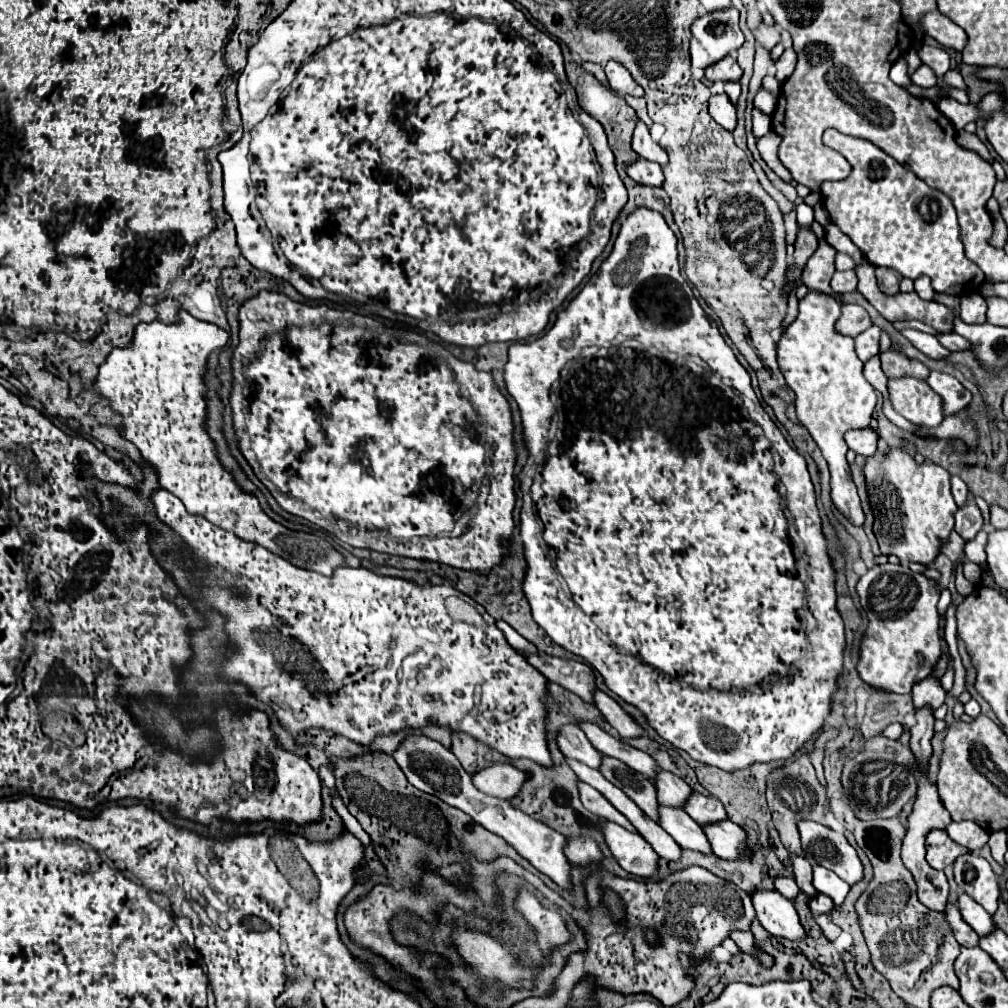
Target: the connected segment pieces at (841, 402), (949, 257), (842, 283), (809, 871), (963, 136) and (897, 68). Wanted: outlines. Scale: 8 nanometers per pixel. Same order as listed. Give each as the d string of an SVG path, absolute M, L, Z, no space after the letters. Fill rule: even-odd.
M811 290L805 298L799 300L797 318L785 328L777 342L777 362L787 380L787 386L795 392L799 422L809 430L829 464L831 498L835 506L845 516L849 516L853 524L863 524L865 512L851 480L851 470L845 458L849 448L843 436L847 430L869 426L877 398L873 386L863 376L863 362L857 358L855 340L835 330L839 316L841 304L833 296Z
M827 128L823 142L841 152L851 164L851 174L845 180L821 184L823 204L829 210L831 222L865 252L873 266L893 268L911 280L929 276L933 288L943 294L965 296L967 292L977 292L985 276L981 268L965 256L955 208L943 192L929 188L869 140ZM927 204L939 206L939 218L931 214ZM921 206L925 206L923 212L919 210Z
M847 270L847 272L835 272L833 280L831 280L831 288L833 292L849 292L855 290L858 279L855 270Z
M791 856L791 862L793 862L795 882L801 888L801 892L805 892L809 898L817 896L819 892L813 888L813 868L807 862L807 858L803 858L803 856Z
M961 130L961 132L957 132L957 142L963 146L963 148L969 148L969 150L975 150L975 152L985 152L985 156L989 154L989 150L987 150L987 146L975 136L975 134L969 134L969 132L965 132L965 130Z
M901 58L897 60L893 66L891 66L891 80L897 84L897 86L909 86L911 84L911 78L909 78L909 72L907 72L907 60Z

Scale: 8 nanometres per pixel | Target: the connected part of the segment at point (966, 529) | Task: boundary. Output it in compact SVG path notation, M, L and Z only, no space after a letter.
M969 494L969 502L957 510L955 514L955 530L961 534L961 538L965 542L973 540L975 534L983 528L983 516L973 500L973 496Z

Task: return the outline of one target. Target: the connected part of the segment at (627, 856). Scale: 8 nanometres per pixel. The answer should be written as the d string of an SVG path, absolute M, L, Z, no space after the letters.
M603 822L605 842L609 844L615 860L623 870L633 876L653 878L659 870L657 852L643 840L643 836L629 832L615 822Z

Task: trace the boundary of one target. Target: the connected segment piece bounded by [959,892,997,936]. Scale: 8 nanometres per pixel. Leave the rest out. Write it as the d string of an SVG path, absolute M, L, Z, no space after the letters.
M965 892L959 896L959 910L963 920L979 934L979 936L987 936L991 934L997 924L993 920L993 916L989 912L985 912L985 908L981 908L971 896L967 896Z

